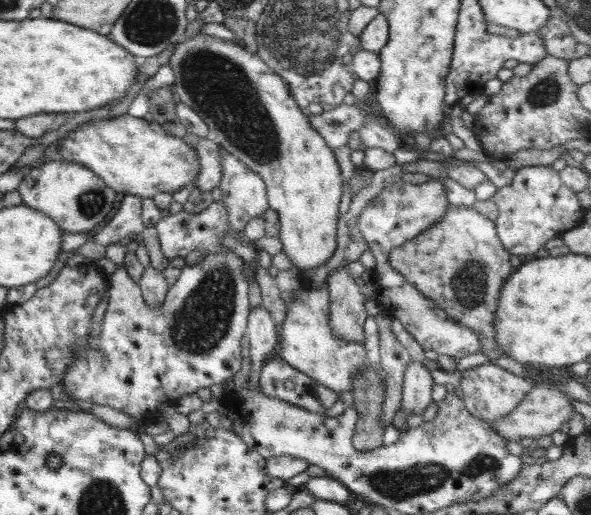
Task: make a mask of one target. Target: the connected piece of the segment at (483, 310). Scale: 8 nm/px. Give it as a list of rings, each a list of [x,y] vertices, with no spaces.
[[[448,204],[444,216],[416,238],[393,249],[390,264],[425,297],[480,338],[481,349],[490,360],[506,357],[496,343],[494,313],[504,279],[511,275],[511,255],[498,238],[495,222],[473,207]]]

